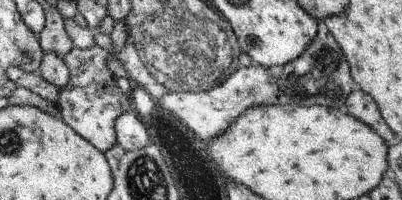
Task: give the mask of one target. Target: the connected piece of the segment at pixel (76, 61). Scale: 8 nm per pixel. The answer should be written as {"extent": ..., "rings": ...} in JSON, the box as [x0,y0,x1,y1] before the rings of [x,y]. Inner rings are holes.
{"extent":[56,44,133,153],"rings":[[[98,44],[87,49],[73,47],[64,56],[64,62],[70,68],[70,80],[59,91],[56,102],[58,116],[103,153],[117,144],[116,119],[126,111],[133,110],[130,96],[118,87],[117,79],[108,68],[111,56],[110,51]]]}

